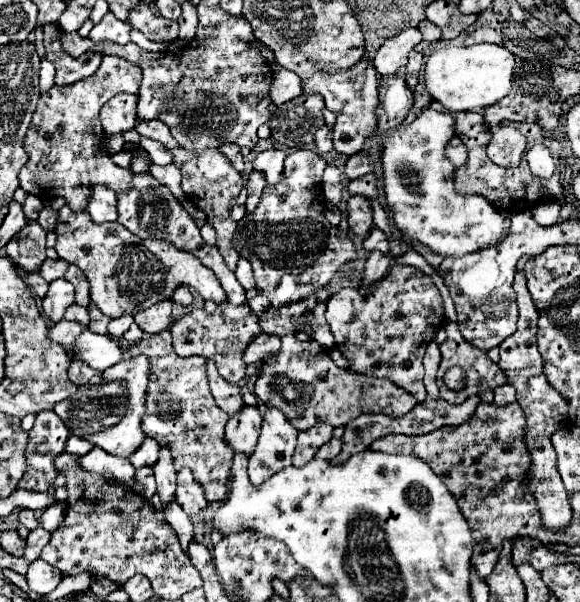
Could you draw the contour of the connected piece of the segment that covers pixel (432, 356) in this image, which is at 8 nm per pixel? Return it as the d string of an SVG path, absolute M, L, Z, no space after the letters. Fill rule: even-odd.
M435 342L429 343L425 359L423 359L423 365L425 365L425 389L433 399L439 397L439 389L437 389L437 383L435 383L435 373L437 373L437 367L439 367L440 362L441 352L439 345Z

